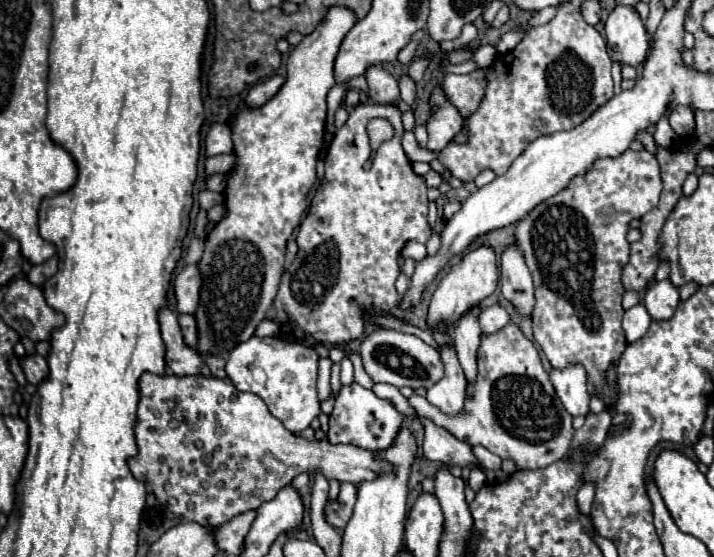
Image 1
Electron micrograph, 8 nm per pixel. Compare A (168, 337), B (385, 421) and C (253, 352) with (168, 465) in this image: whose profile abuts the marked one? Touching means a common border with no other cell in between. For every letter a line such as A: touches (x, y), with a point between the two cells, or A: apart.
A: touches (182, 375)
B: touches (351, 444)
C: touches (264, 404)

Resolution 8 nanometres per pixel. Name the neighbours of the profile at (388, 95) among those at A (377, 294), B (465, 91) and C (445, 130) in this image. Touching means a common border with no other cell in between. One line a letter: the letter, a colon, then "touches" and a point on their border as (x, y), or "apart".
A: touches (383, 104)
B: apart
C: apart

